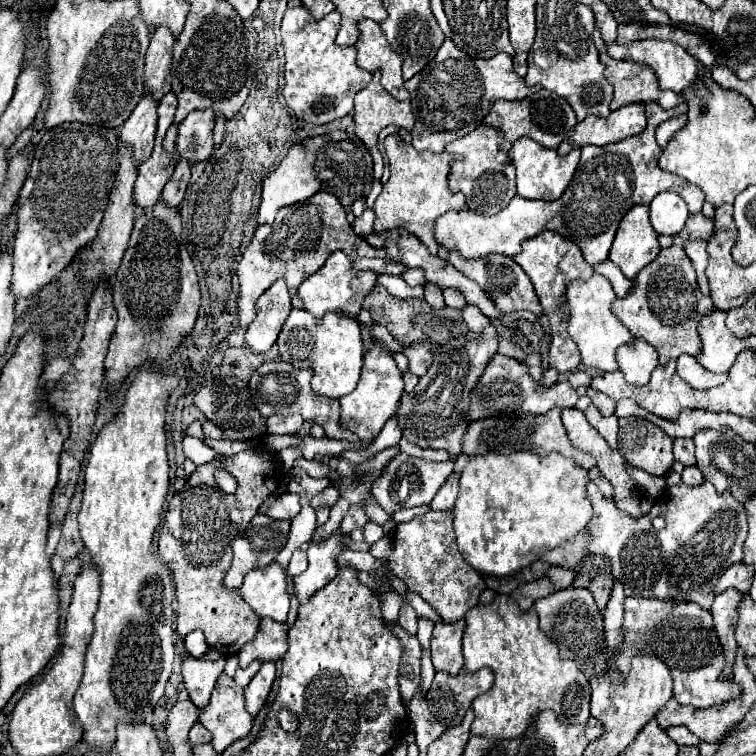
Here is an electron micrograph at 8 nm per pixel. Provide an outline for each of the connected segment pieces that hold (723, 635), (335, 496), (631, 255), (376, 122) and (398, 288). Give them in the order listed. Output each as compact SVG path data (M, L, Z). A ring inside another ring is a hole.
M727 590L723 594L719 594L711 606L711 614L713 614L713 624L715 624L715 632L719 636L719 642L723 646L725 652L725 670L723 670L723 680L729 678L731 674L731 666L733 666L733 658L735 658L735 650L737 650L737 642L735 642L735 620L737 620L737 604L741 600L741 594L735 590Z
M329 484L323 492L319 492L317 496L311 498L311 506L313 506L313 508L325 506L325 504L327 504L327 506L333 506L337 500L339 500L339 492L337 492L337 488L335 488L333 484Z
M633 206L619 222L609 260L619 266L629 280L635 280L635 276L657 258L659 250L657 232L649 224L649 206Z
M375 72L375 74L373 74L373 80L371 80L361 92L357 92L357 96L355 96L355 114L353 114L353 120L355 120L355 134L365 142L367 150L369 150L371 156L373 156L373 162L375 162L375 180L381 180L381 174L383 174L383 158L381 158L381 154L379 154L379 150L377 150L377 136L379 136L379 132L381 132L385 126L389 126L389 124L395 124L395 126L405 128L405 130L411 132L413 122L415 122L413 112L411 112L411 102L409 102L409 100L407 100L407 102L395 100L395 98L381 86L379 78L381 78L381 72Z
M379 276L379 280L377 280L379 284L383 284L387 290L389 290L389 294L393 294L393 296L397 296L397 298L421 298L423 296L423 286L419 286L419 288L409 288L405 282L401 282L401 278L397 278L397 276Z

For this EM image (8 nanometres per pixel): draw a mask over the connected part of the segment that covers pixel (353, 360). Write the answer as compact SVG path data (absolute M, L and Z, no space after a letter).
M291 310L287 324L283 324L283 332L277 340L281 360L293 364L295 368L311 368L313 380L311 388L327 398L339 398L355 390L363 366L363 342L359 322L353 318L337 316L335 312L327 312L321 320L311 318L309 312Z

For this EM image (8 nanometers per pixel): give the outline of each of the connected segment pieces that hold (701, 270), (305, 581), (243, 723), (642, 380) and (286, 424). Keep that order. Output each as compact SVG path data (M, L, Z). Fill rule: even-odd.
M688 240L684 244L684 250L697 272L697 282L703 294L709 294L709 284L707 284L707 276L705 276L705 268L707 268L707 260L709 260L706 251L707 243L703 240Z
M337 530L329 540L309 544L309 550L307 550L309 568L303 574L293 576L293 588L299 604L307 604L313 592L317 592L319 588L323 588L327 582L335 578L337 574L335 556L339 556L339 552L343 550L341 536L343 534Z
M227 674L217 680L211 702L199 712L199 722L213 734L211 740L218 754L239 738L245 738L253 728L253 716L245 708L243 688Z
M635 340L631 346L617 350L617 364L629 384L643 386L651 380L651 372L657 366L657 350L645 340Z
M273 414L267 418L267 432L269 434L297 434L303 424L303 418L299 414Z

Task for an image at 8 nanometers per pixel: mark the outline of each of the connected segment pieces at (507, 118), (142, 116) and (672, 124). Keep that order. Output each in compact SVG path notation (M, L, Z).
M539 90L537 94L533 94L525 100L517 100L517 102L497 100L483 122L503 130L505 152L507 152L511 148L511 144L521 136L527 136L545 148L557 148L565 140L567 132L577 124L577 118L575 118L575 112L567 100L563 100L561 96L557 96L553 92Z
M145 92L145 96L141 98L141 102L131 112L129 120L123 124L123 128L119 132L119 140L133 148L133 156L139 164L145 160L147 154L151 154L151 144L153 144L153 138L155 138L155 130L157 130L157 100L151 98L151 92Z
M679 116L679 118L673 118L669 122L663 122L659 128L657 128L657 142L661 144L661 148L665 148L665 142L677 132L677 128L681 128L685 122L685 116Z

